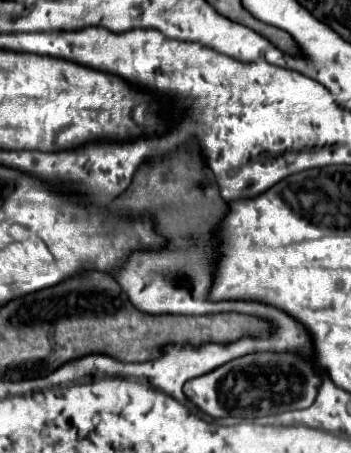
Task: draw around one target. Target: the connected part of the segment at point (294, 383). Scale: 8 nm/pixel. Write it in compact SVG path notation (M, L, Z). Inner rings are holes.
M257 353L239 357L203 377L191 379L189 383L185 383L183 391L187 399L197 405L197 409L201 409L213 419L255 419L309 407L313 403L313 397L317 395L317 375L315 369L309 363L301 361L297 355Z

